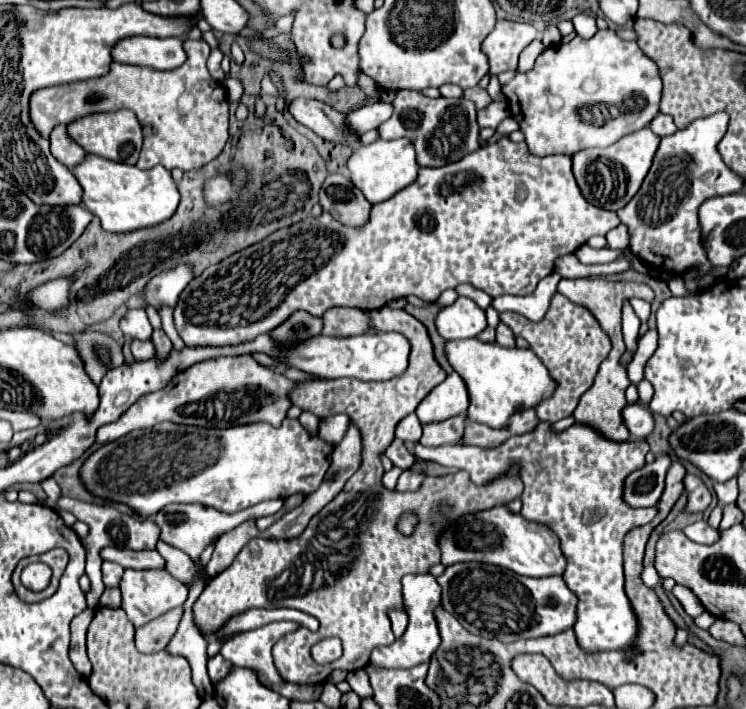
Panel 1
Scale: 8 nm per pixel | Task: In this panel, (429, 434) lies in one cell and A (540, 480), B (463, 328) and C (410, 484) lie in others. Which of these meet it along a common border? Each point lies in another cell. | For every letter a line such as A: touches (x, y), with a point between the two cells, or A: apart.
A: touches (437, 446)
B: apart
C: apart

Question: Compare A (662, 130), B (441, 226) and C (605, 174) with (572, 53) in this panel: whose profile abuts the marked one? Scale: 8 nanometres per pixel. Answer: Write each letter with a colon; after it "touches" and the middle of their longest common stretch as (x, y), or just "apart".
A: touches (654, 118)
B: touches (544, 155)
C: touches (612, 143)

